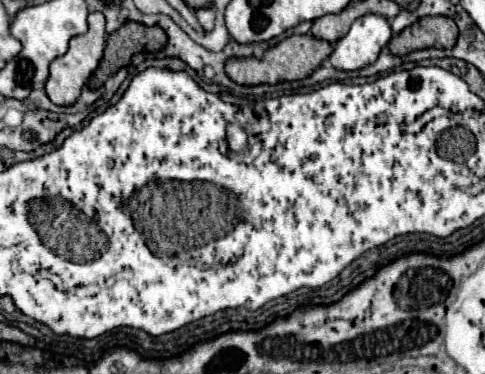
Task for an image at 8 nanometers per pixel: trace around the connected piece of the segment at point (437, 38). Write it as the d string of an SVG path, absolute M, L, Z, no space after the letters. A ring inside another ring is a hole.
M426 16L394 36L388 42L388 48L394 56L404 56L408 52L424 48L454 48L456 40L458 28L454 20L446 16Z

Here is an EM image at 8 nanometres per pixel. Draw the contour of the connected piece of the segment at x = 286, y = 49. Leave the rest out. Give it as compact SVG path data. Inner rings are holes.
M310 34L304 36L290 36L284 38L280 44L274 48L266 50L262 60L256 58L230 58L226 62L226 74L242 86L258 86L258 84L278 84L282 82L292 82L292 80L304 80L308 78L330 54L332 54L332 44L326 40L316 40Z

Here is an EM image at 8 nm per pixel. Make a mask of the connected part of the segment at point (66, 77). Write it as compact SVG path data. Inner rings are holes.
M92 12L88 16L88 32L82 36L76 36L70 40L68 52L60 58L56 58L50 66L50 78L46 82L46 94L48 98L58 106L70 106L78 100L82 86L90 78L90 74L98 68L98 62L102 58L102 50L106 44L106 30L104 30L104 16L100 12Z

